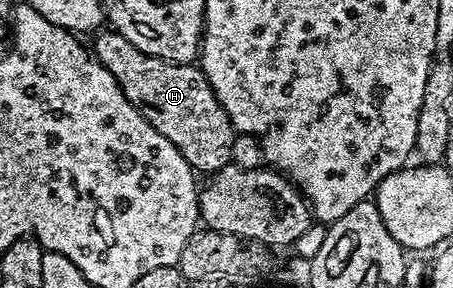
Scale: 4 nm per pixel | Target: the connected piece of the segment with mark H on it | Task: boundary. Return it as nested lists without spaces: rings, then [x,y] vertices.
[[[113,28],[103,29],[95,33],[93,38],[93,56],[115,78],[124,96],[143,114],[148,124],[175,145],[193,171],[199,175],[209,176],[215,174],[220,167],[227,165],[228,151],[234,142],[236,131],[231,126],[220,100],[214,95],[213,88],[210,87],[208,80],[197,65],[165,62],[156,56],[140,52],[136,44],[124,40],[124,36],[116,33]]]

